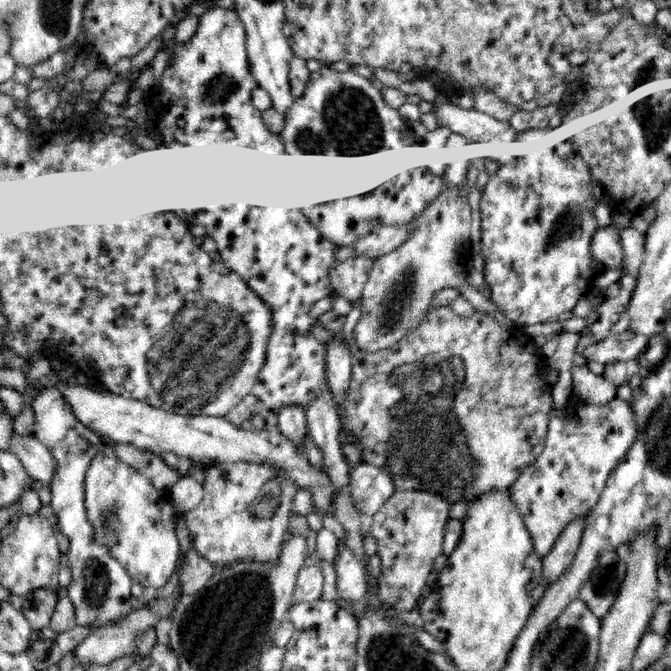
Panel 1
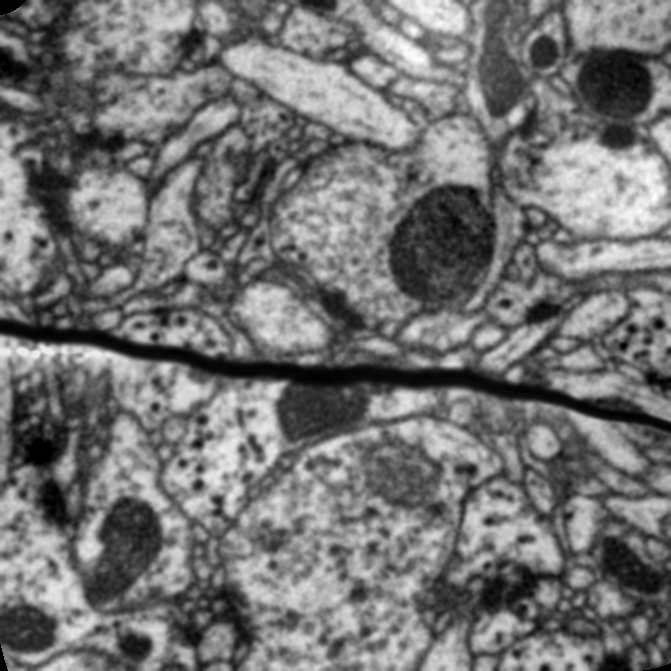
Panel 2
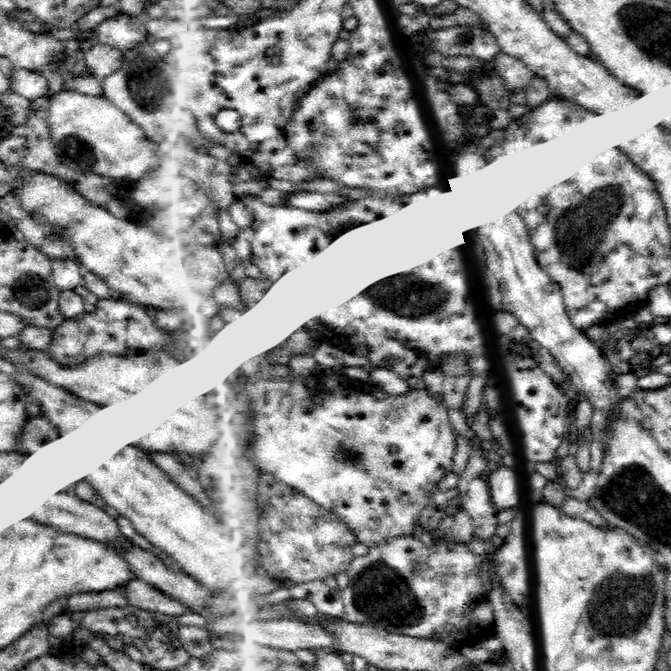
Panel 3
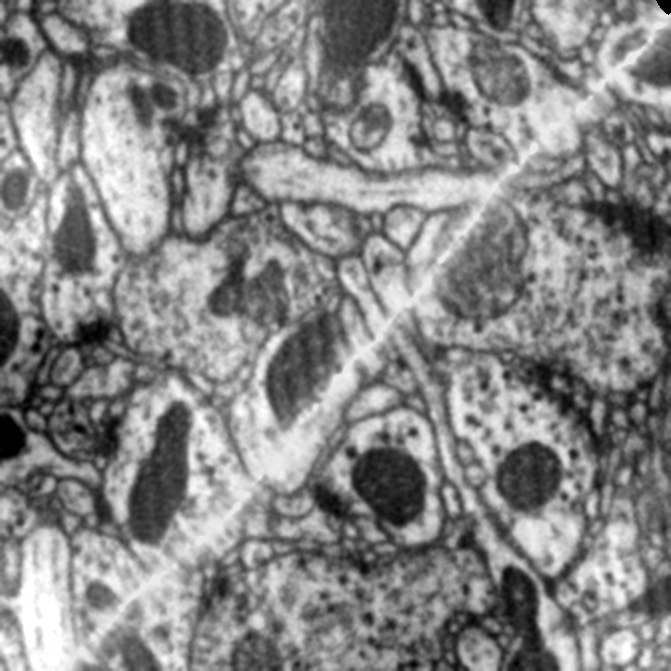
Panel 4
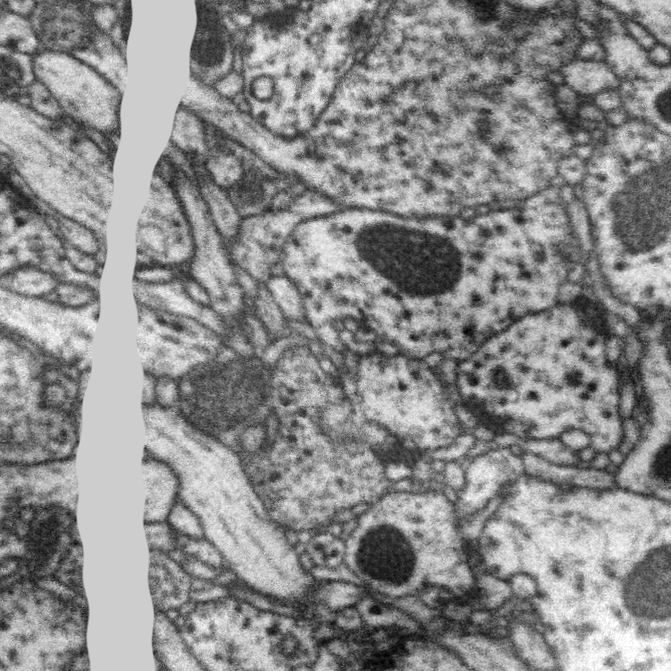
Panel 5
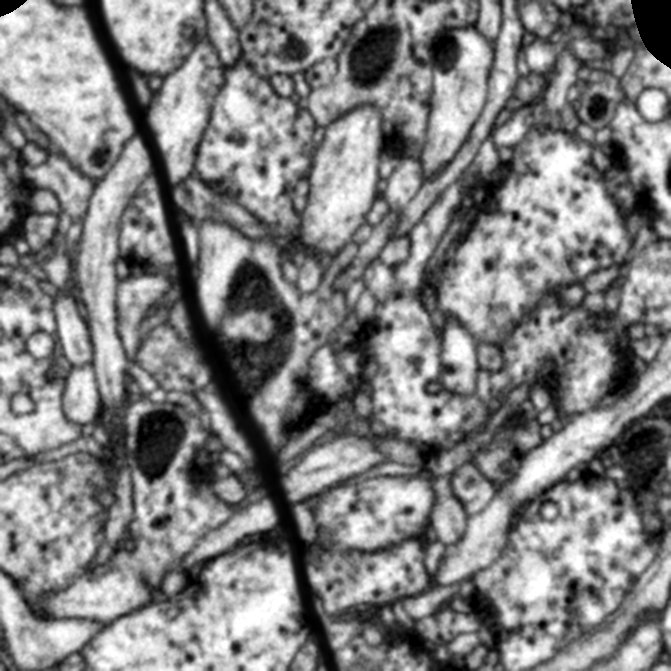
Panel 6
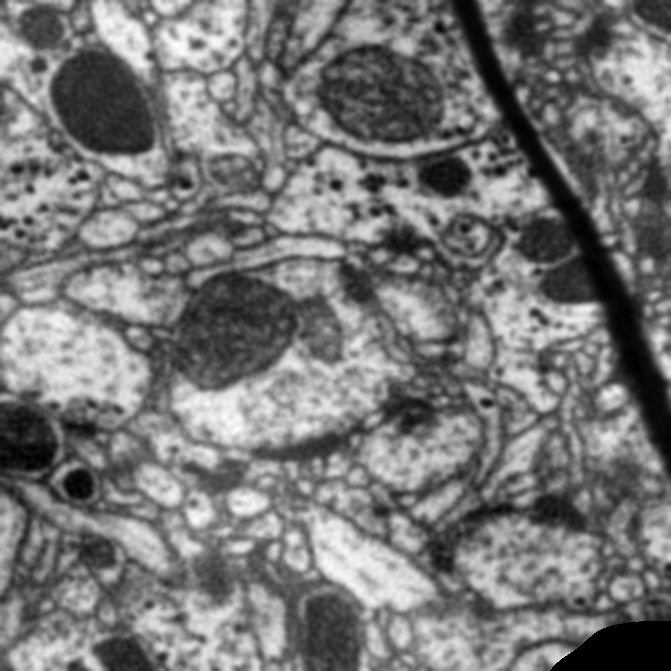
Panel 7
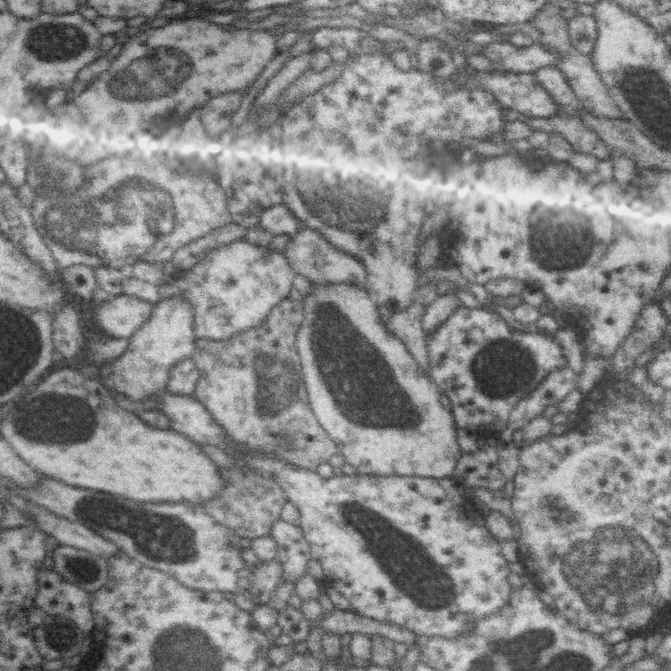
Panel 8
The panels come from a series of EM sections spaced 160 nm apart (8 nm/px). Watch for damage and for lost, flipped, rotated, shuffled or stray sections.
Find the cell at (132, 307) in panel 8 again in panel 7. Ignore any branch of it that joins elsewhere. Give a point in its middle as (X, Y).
(109, 228)

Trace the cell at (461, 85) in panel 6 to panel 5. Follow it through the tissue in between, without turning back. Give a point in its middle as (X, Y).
(88, 98)

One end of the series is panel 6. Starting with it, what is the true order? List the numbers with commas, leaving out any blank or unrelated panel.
6, 3, 5, 2, 7, 1, 4, 8

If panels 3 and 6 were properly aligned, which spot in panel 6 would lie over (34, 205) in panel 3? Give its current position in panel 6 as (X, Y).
(382, 18)

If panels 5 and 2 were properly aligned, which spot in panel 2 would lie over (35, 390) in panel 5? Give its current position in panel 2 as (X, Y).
(566, 206)

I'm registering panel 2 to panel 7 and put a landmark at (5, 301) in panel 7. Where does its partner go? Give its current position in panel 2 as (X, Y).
(663, 223)

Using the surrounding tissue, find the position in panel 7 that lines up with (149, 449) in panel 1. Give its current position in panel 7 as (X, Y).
(271, 46)

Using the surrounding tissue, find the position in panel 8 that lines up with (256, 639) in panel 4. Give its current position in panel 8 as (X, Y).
(591, 556)

